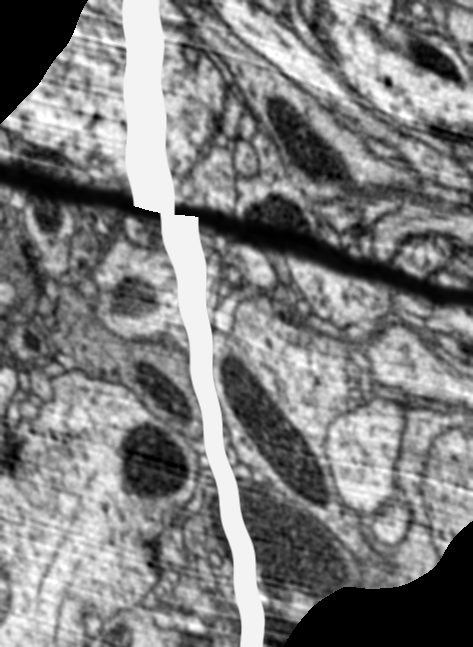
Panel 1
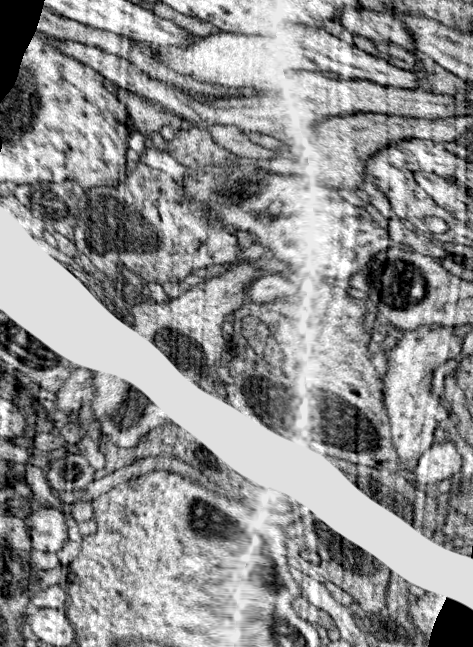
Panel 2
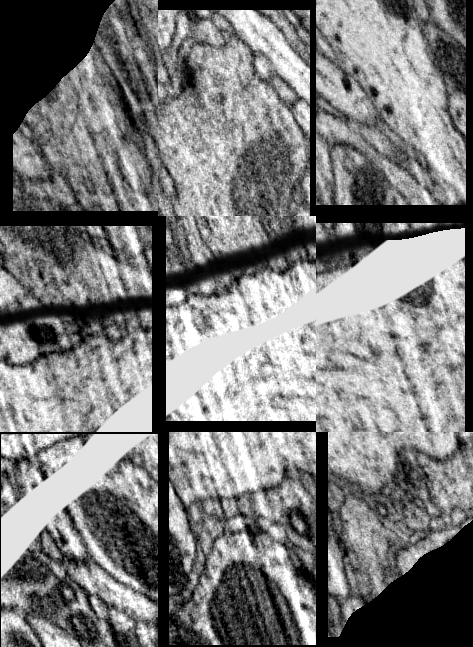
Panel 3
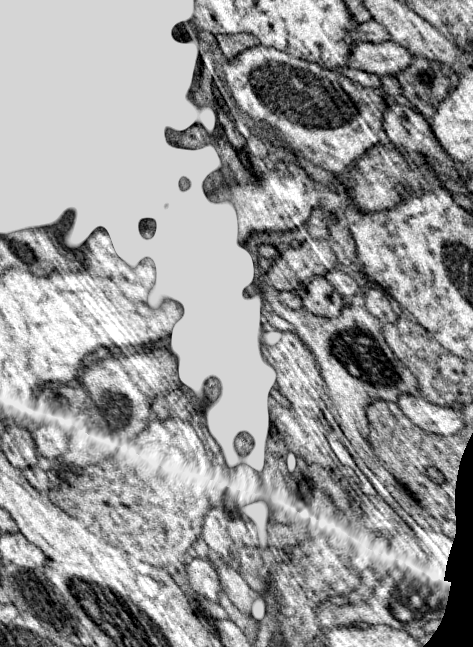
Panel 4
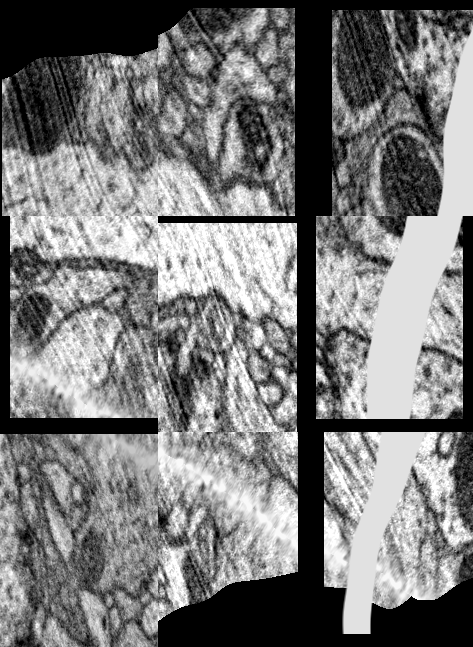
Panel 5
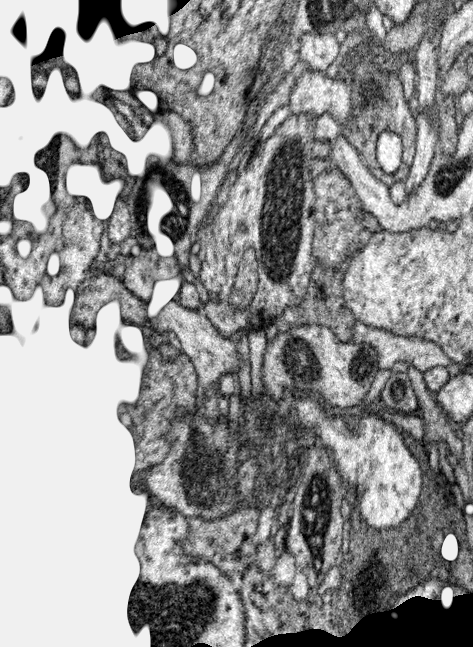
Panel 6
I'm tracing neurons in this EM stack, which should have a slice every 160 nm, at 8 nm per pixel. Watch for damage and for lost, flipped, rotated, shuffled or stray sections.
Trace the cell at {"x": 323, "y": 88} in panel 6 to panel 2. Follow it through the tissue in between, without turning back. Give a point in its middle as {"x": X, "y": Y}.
{"x": 415, "y": 417}

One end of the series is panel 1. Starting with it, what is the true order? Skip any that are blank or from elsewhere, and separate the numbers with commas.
1, 2, 6, 4, 5, 3

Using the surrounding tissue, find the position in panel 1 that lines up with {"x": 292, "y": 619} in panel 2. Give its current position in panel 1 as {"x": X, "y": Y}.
{"x": 171, "y": 597}

